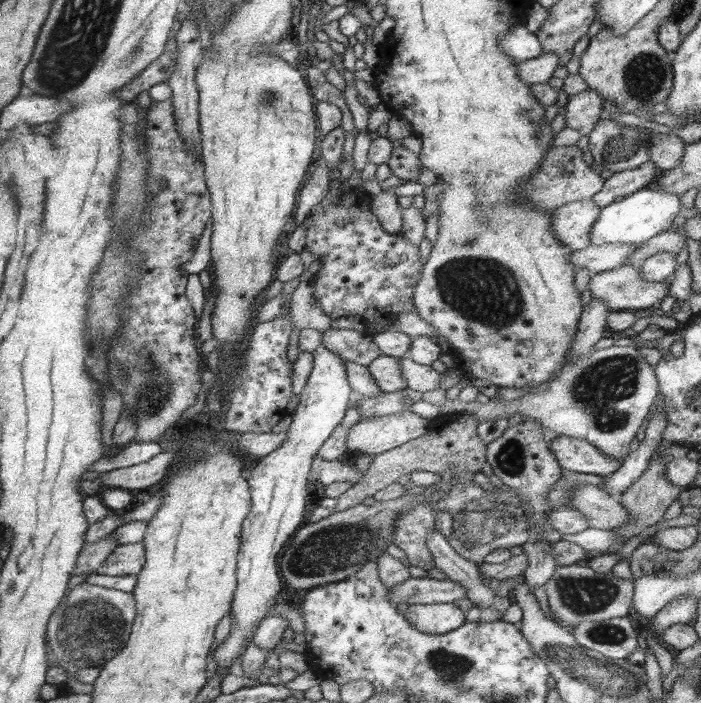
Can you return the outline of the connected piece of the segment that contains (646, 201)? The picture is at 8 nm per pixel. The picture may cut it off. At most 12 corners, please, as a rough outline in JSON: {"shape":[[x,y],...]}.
{"shape":[[646,186],[605,206],[592,245],[678,230],[680,196]]}

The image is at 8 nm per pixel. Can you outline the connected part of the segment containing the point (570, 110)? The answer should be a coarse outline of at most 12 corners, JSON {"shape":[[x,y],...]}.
{"shape":[[594,88],[571,96],[566,127],[590,135],[599,123],[603,97]]}

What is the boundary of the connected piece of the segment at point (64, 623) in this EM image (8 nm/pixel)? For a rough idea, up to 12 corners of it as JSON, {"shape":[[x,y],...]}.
{"shape":[[76,585],[47,624],[52,657],[104,666],[128,642],[131,593]]}

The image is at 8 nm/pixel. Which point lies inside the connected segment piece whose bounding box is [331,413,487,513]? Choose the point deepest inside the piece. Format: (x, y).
(452, 440)

